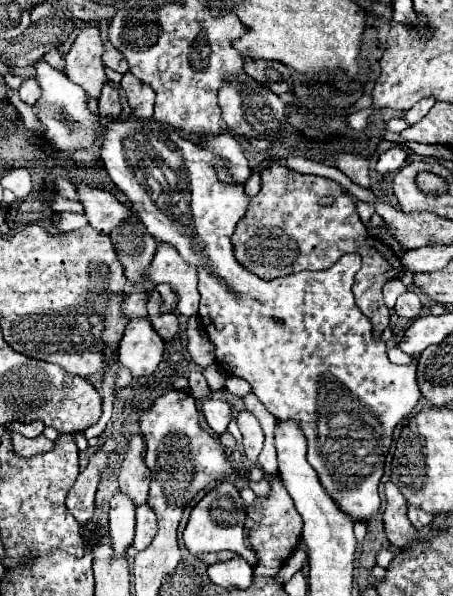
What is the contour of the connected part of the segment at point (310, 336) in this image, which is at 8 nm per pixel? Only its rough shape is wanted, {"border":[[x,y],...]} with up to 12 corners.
{"border":[[153,118],[101,160],[199,270],[217,364],[353,520],[421,398],[355,306],[359,254],[261,280],[243,186]]}

